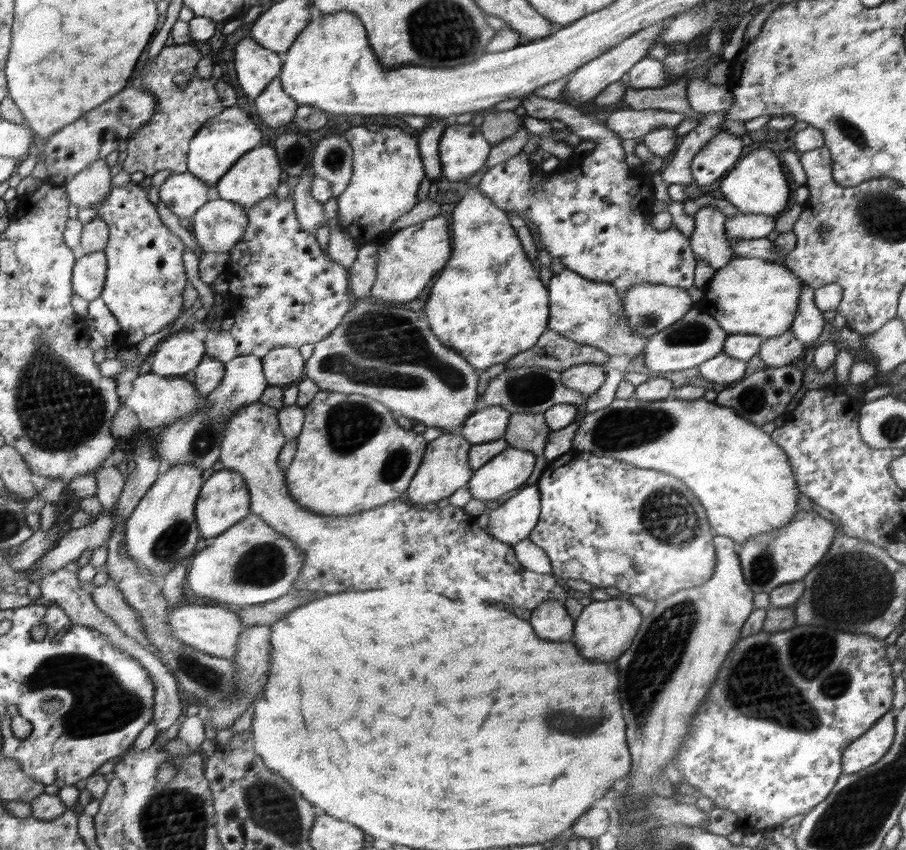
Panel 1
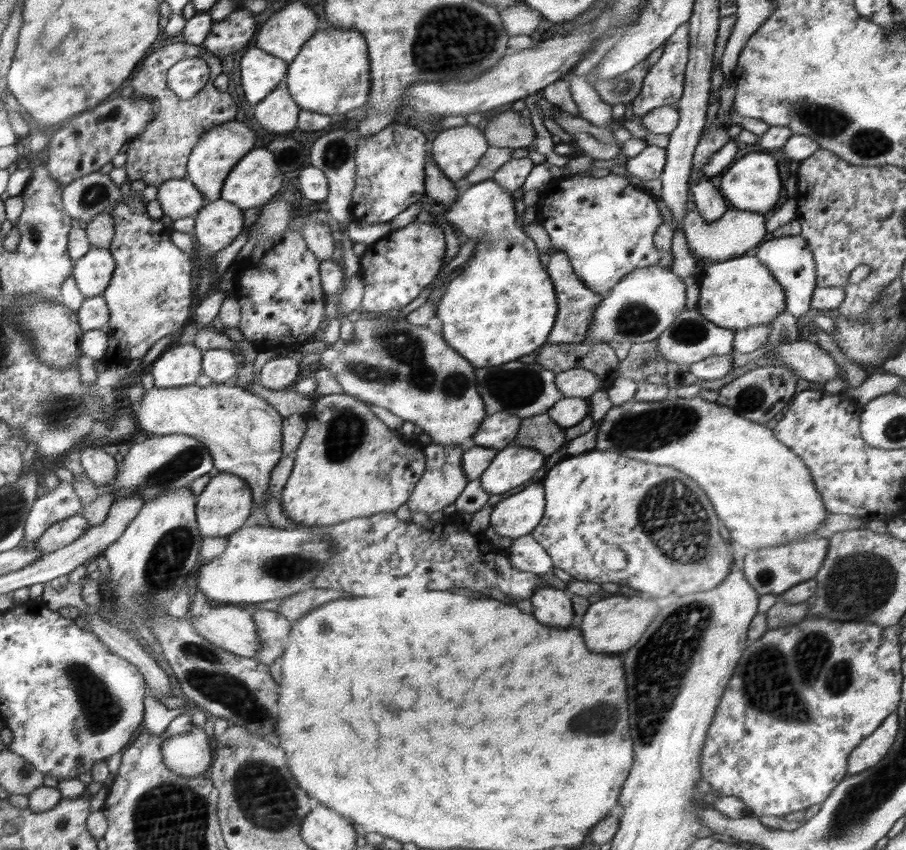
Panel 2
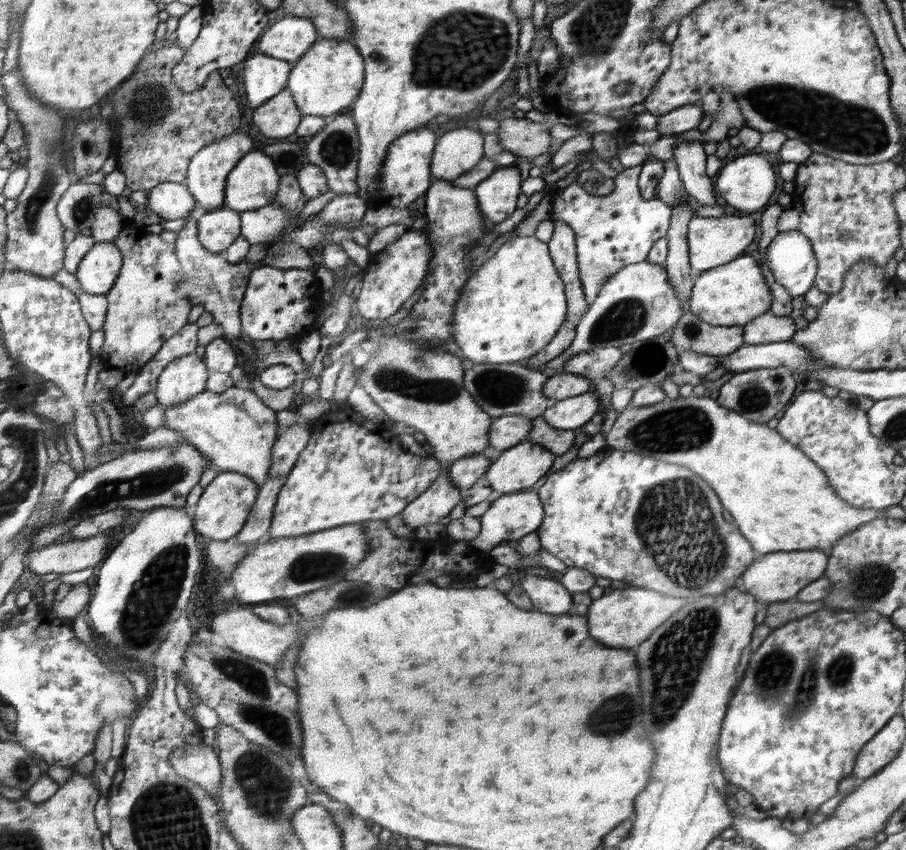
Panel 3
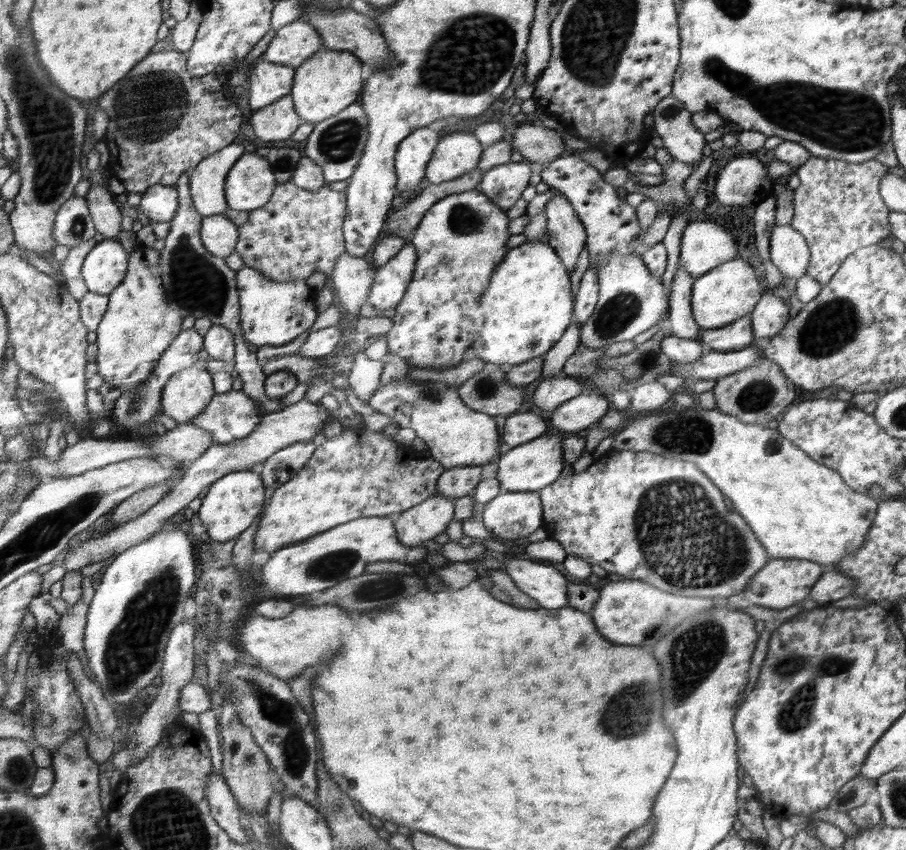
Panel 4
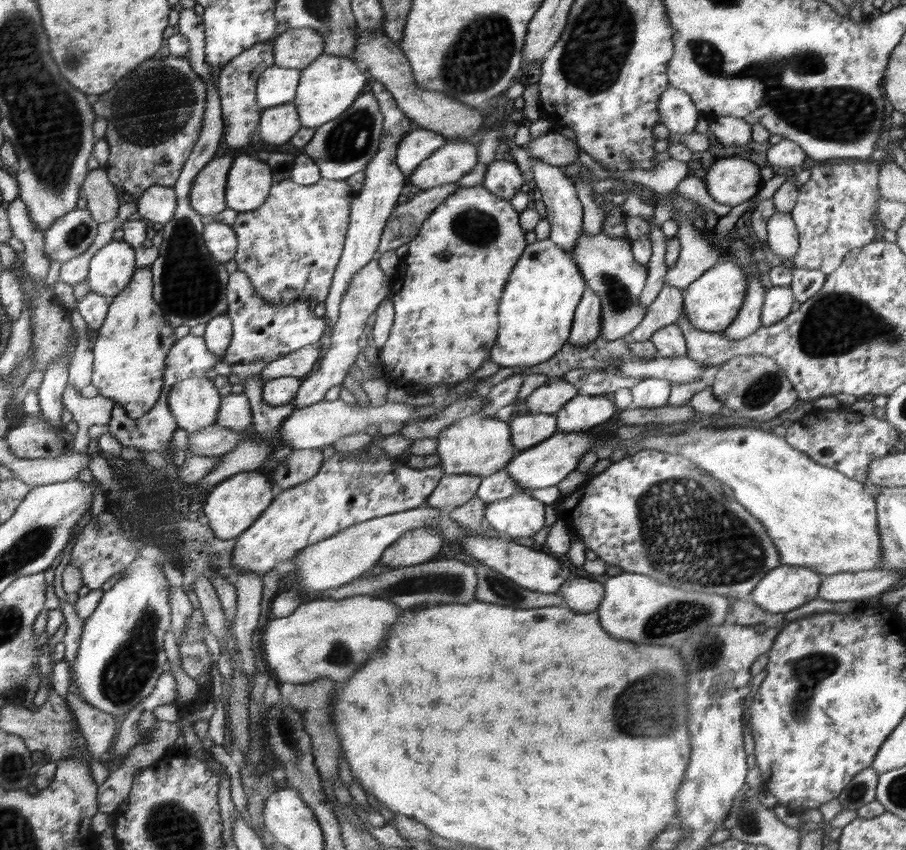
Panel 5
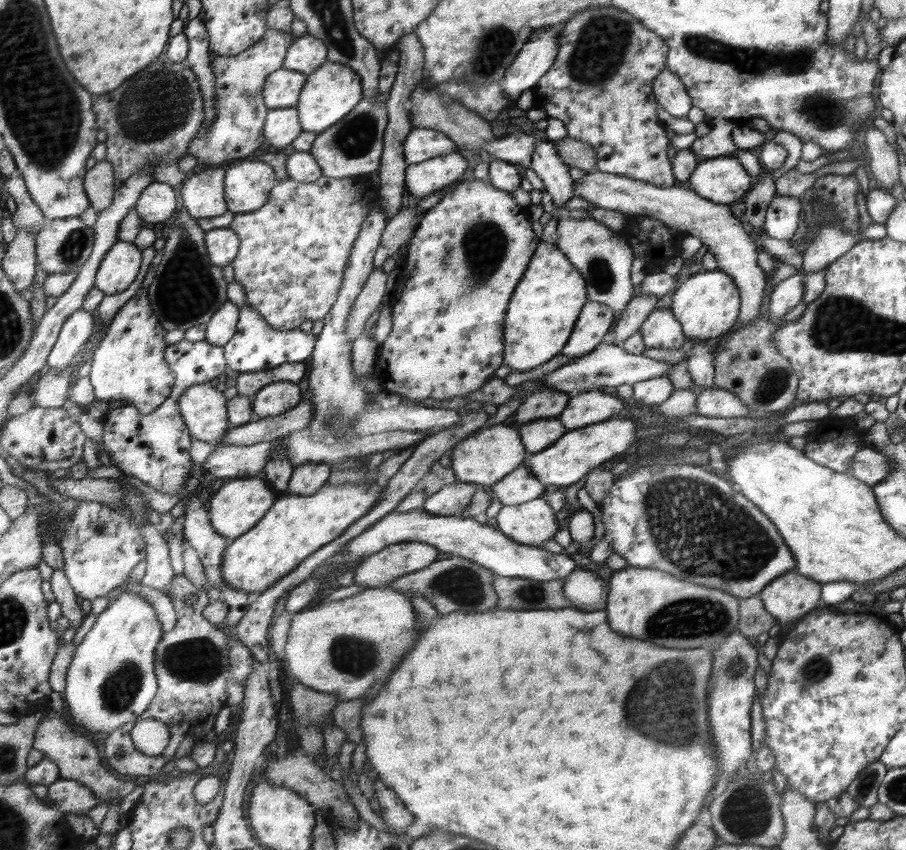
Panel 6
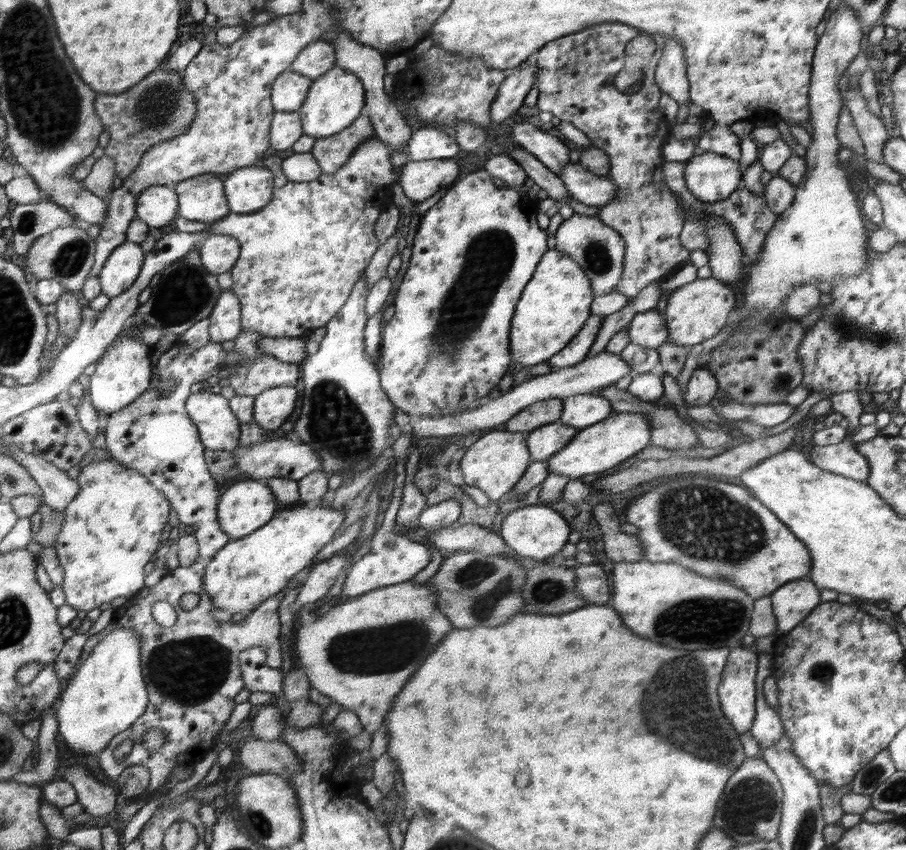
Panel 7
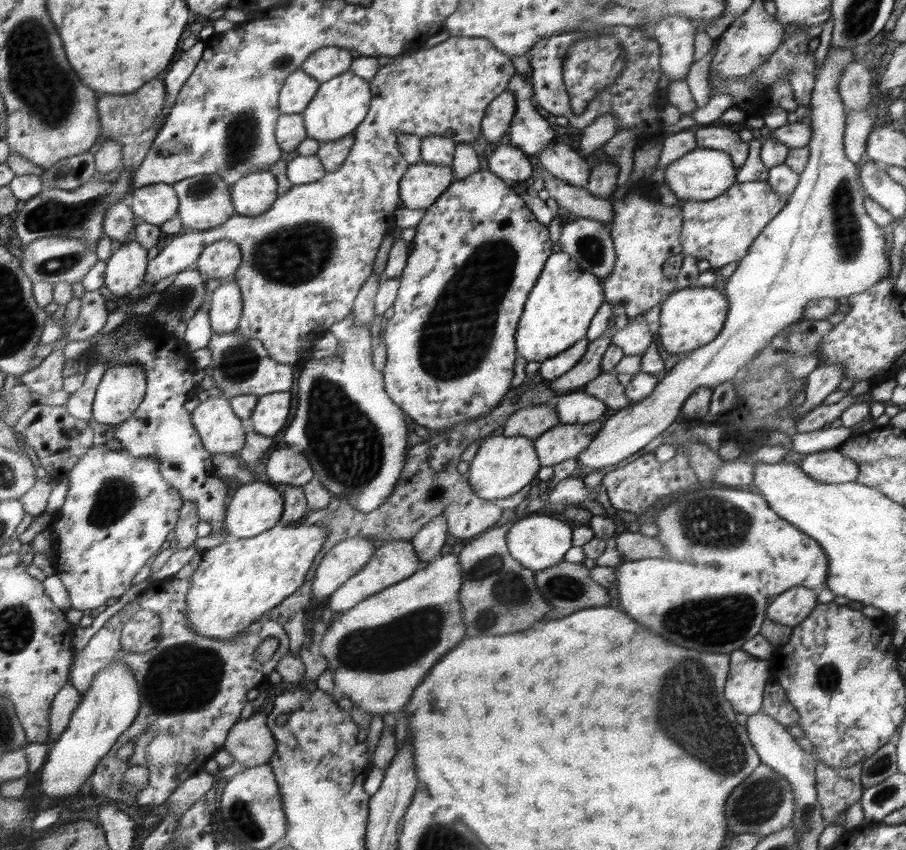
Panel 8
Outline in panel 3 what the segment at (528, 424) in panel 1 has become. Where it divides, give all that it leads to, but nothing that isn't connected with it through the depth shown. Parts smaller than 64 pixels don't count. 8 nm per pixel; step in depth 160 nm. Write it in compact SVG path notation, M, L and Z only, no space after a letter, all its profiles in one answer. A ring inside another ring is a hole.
M541 416L532 419L532 424L533 428L529 433L528 440L544 445L549 451L556 453L556 456L562 456L572 448L576 434L575 430L554 428Z

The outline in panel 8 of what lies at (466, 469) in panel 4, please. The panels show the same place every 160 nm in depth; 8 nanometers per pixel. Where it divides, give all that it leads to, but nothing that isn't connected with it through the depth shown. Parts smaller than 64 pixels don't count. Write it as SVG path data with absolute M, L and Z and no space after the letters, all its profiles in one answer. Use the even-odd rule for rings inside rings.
M434 517L433 520L428 521L428 525L422 527L414 539L410 540L420 562L430 563L441 556L441 550L446 546L446 539L449 535L447 530L446 517Z

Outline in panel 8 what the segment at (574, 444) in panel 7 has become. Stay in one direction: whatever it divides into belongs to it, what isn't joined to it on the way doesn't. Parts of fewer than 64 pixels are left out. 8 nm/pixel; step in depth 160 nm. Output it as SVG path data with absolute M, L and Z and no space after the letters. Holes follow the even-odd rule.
M832 46L829 48L828 57L816 75L814 93L811 94L812 136L808 144L807 166L800 174L799 184L784 205L784 214L780 214L780 218L776 218L776 222L772 222L772 226L768 226L768 230L764 230L760 238L755 238L756 246L752 246L752 254L747 254L748 258L738 261L736 270L727 278L724 294L730 303L730 312L727 313L722 332L714 341L686 354L678 364L664 374L654 392L646 400L614 411L589 448L575 458L579 466L604 468L618 464L620 460L642 450L648 442L662 434L677 416L680 416L683 405L691 393L696 392L701 386L717 388L726 380L735 378L753 358L758 357L776 334L804 319L805 308L812 300L850 298L872 289L877 282L889 276L890 260L886 254L887 238L883 233L883 227L878 226L867 212L864 212L862 204L866 204L866 194L858 182L856 164L844 156L842 148L842 136L845 136L844 118L847 116L845 104L838 93L838 82L846 65L854 59L855 52L852 49L834 49Z

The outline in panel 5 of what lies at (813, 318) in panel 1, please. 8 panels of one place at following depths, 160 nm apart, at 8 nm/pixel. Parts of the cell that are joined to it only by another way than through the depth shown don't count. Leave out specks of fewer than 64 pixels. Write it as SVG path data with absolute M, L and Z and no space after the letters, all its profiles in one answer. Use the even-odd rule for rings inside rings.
M776 211L767 222L767 243L772 252L790 263L799 247L799 234L791 212Z

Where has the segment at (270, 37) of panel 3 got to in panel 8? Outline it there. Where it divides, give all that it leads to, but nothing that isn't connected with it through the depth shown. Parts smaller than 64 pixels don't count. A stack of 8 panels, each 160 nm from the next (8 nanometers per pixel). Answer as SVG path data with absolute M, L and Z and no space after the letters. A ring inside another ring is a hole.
M330 46L313 53L300 69L322 84L348 72L352 64L352 54L347 49Z

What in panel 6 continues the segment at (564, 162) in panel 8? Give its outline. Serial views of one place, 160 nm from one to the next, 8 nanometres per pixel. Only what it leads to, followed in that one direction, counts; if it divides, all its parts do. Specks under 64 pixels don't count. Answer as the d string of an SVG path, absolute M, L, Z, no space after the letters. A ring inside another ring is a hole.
M595 170L577 180L575 195L584 198L596 207L620 211L629 215L652 217L663 222L670 229L676 229L683 235L700 238L707 252L714 254L717 269L730 274L742 296L742 308L739 310L737 326L756 320L764 296L766 296L766 272L758 265L756 244L750 234L742 227L725 204L718 204L698 196L692 189L676 184L670 188L660 188L643 180L636 180L626 175L617 175Z

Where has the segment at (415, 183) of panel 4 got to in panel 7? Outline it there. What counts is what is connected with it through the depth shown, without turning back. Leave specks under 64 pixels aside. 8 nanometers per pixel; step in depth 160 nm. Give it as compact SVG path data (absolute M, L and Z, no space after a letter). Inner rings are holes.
M426 126L414 131L406 144L406 151L412 161L416 162L452 159L461 149L457 141L444 131Z

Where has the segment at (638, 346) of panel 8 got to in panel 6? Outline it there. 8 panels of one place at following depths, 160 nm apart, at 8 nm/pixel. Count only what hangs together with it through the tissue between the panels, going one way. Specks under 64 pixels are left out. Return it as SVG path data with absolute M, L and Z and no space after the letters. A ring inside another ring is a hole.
M654 307L639 331L645 346L682 349L689 345L688 337L682 332L682 323L669 308Z

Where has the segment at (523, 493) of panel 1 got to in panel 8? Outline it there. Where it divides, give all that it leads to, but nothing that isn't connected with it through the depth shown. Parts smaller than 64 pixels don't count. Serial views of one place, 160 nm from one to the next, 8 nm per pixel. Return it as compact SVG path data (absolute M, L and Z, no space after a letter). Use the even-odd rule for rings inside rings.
M536 512L534 516L524 514L523 518L517 516L513 520L507 542L512 558L522 566L538 571L562 563L568 551L572 550L574 544L570 544L570 542L574 542L574 538L572 528L566 522L560 522L552 516L544 516L544 514Z

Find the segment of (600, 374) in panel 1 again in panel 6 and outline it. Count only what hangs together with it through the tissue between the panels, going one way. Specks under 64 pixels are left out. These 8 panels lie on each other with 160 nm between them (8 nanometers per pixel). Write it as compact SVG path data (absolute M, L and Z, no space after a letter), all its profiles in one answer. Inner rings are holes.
M548 388L538 390L528 395L526 399L514 412L516 427L525 422L536 421L537 419L558 418L559 414L567 408L568 401L571 400L568 392Z

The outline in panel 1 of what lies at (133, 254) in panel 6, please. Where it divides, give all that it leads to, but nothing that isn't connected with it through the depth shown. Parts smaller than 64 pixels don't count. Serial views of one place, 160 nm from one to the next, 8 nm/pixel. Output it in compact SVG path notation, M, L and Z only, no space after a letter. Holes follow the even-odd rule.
M105 251L87 254L79 259L75 268L75 290L88 300L98 300L107 286L109 258Z

